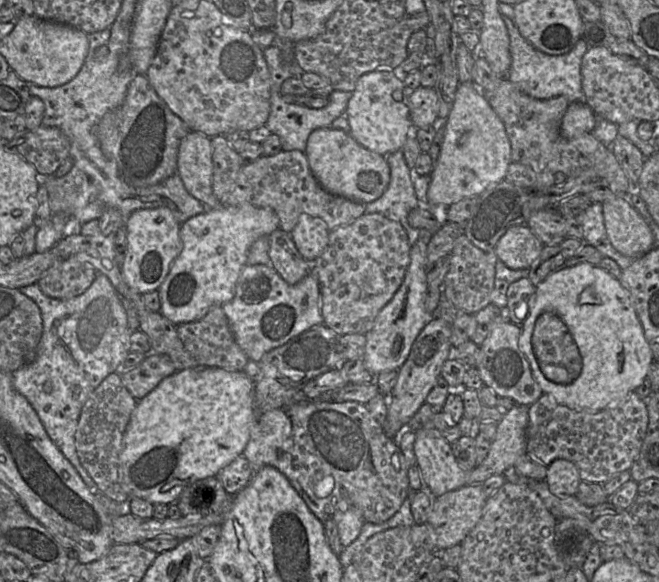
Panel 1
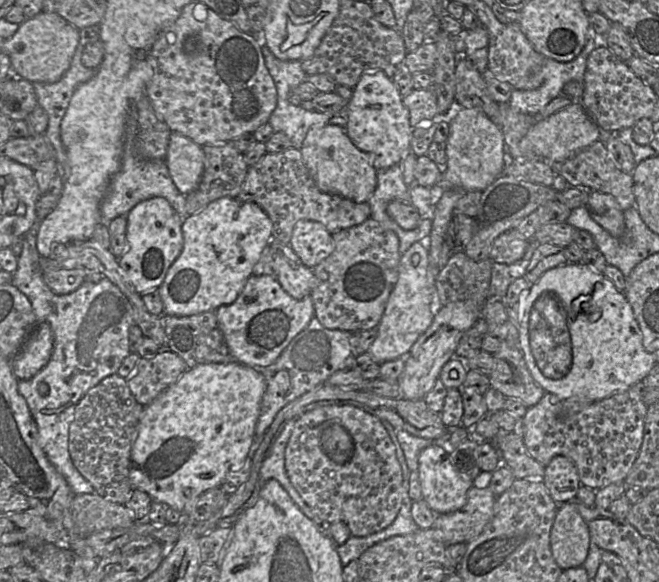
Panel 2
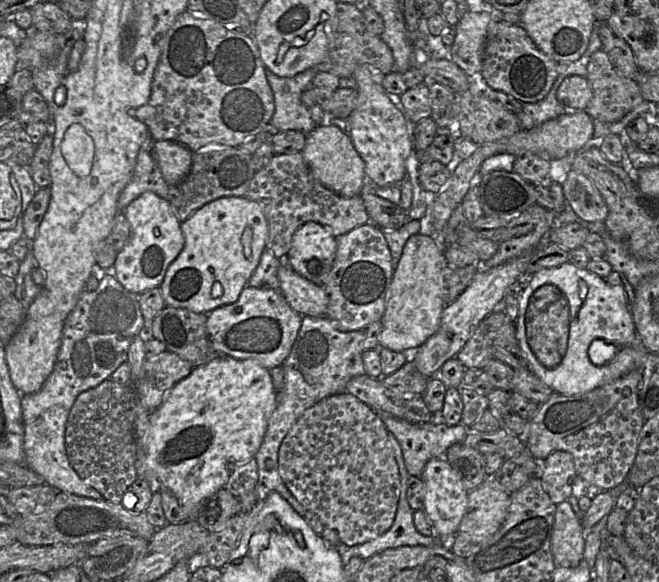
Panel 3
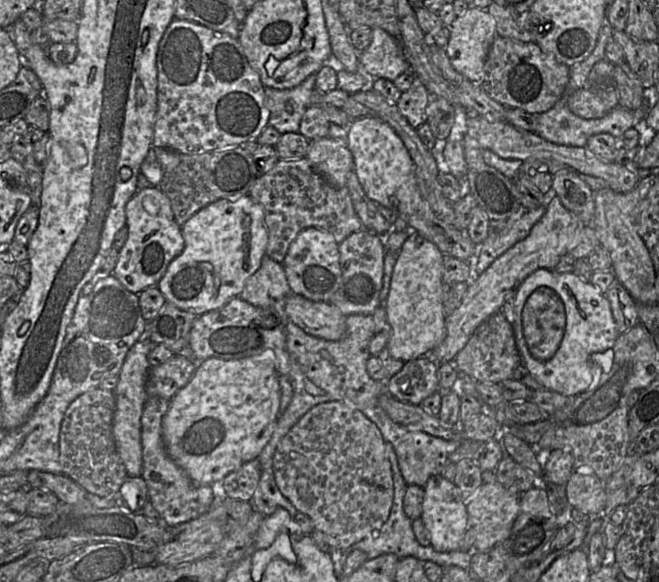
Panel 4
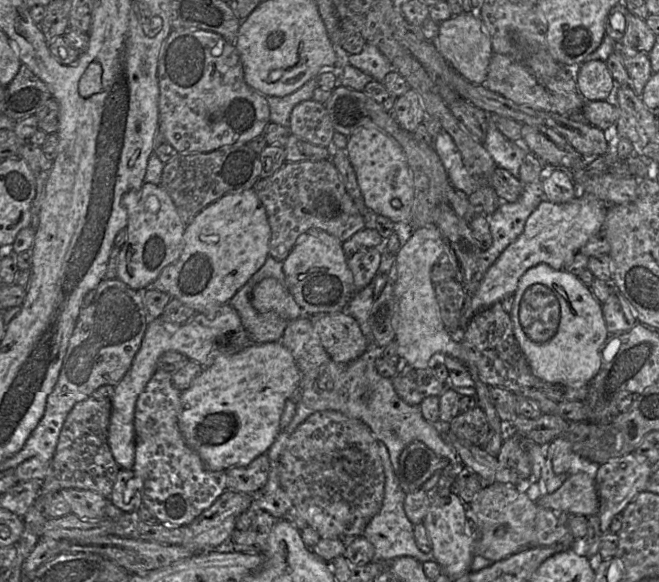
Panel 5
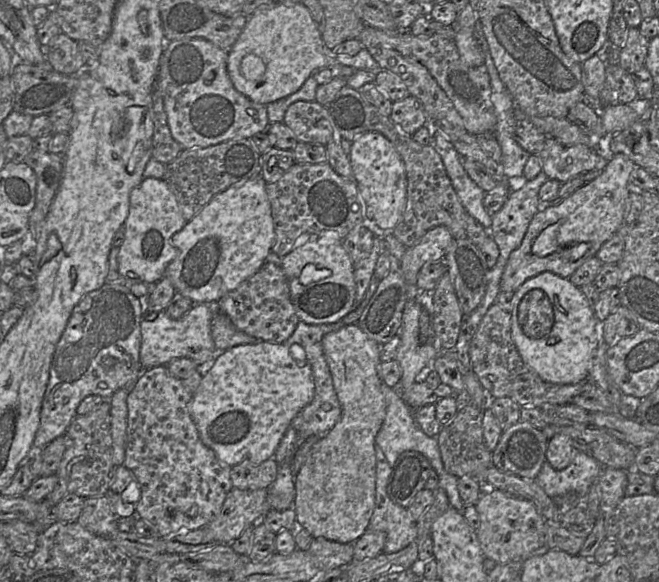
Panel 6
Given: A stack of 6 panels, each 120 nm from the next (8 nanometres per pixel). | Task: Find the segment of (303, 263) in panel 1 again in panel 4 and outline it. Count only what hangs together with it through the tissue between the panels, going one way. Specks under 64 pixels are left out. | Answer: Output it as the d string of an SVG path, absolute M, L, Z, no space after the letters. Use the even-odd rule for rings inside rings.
M292 292L285 308L288 319L312 336L339 341L346 334L347 316L330 302L312 301Z

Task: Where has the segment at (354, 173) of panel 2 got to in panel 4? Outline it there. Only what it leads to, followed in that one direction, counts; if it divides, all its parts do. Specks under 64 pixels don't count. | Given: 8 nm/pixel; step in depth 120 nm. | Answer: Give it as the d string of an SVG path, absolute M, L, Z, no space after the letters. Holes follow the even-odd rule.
M330 136L312 139L309 143L306 158L310 161L313 169L335 188L346 186L348 174L354 170L354 159L348 148L347 140Z

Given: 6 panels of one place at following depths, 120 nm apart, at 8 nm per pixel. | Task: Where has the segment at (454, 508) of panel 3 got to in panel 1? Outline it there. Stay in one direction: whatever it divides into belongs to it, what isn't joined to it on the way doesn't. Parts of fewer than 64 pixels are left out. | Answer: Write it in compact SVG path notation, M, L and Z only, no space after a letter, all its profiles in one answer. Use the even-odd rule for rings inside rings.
M421 429L415 432L415 437L416 465L420 470L424 488L432 497L440 496L467 485L466 476L469 471L461 469L453 454L451 444L437 430Z

